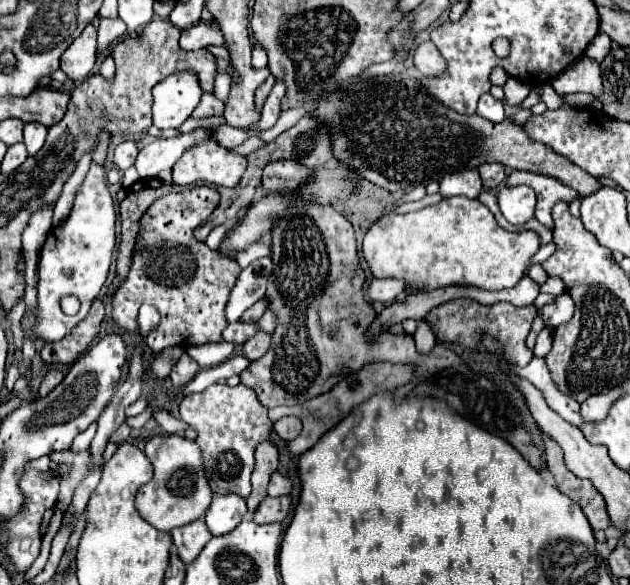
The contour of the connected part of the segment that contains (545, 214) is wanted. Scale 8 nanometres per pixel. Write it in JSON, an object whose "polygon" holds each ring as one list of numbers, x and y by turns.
{"polygon":[[511,171,507,177,507,185,529,185,537,193,537,209,535,217,553,229,553,219,551,219,551,207,559,201,571,203,573,199,579,197,571,187,559,183,555,177,541,175,541,173,531,173,531,171]]}

